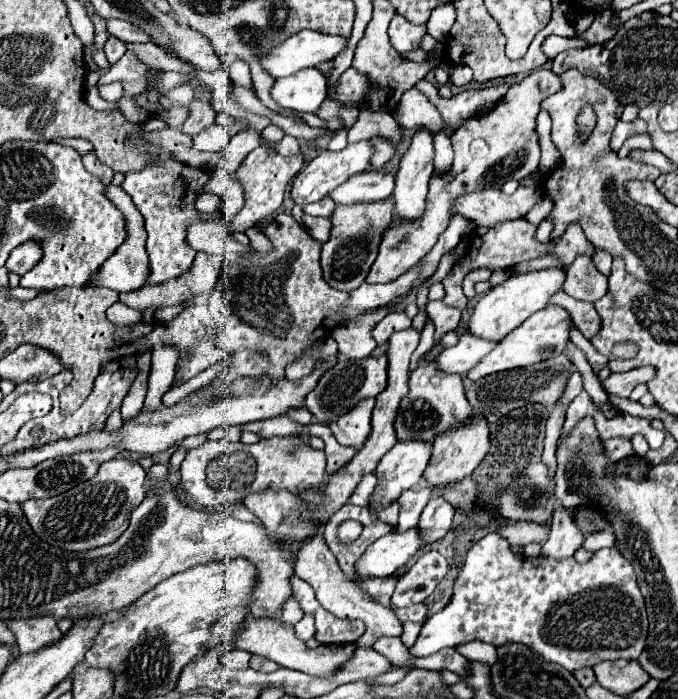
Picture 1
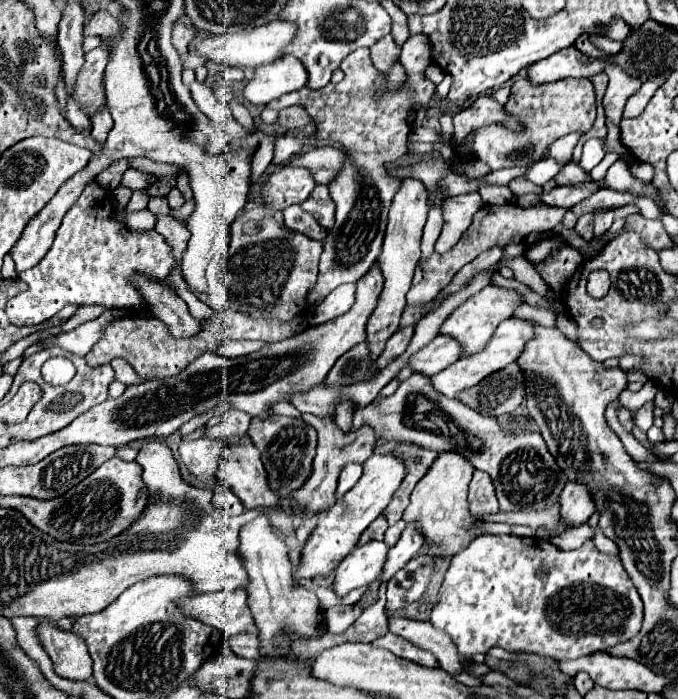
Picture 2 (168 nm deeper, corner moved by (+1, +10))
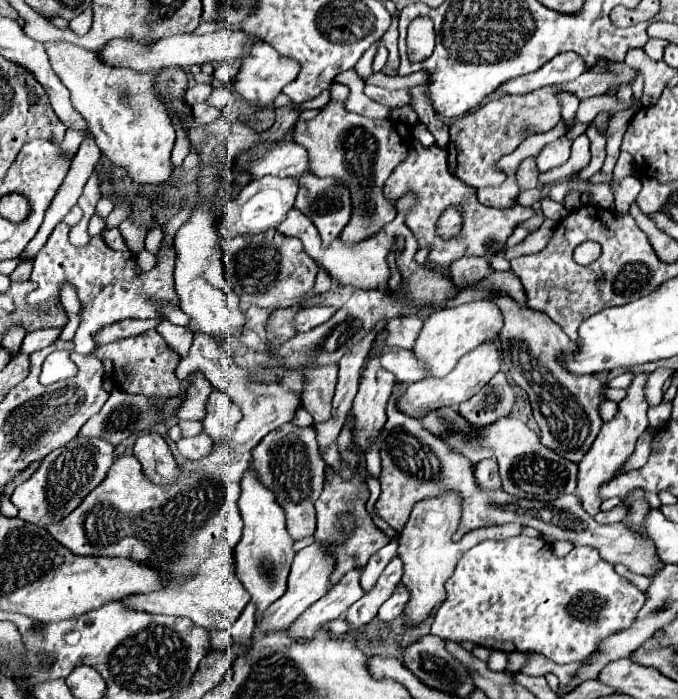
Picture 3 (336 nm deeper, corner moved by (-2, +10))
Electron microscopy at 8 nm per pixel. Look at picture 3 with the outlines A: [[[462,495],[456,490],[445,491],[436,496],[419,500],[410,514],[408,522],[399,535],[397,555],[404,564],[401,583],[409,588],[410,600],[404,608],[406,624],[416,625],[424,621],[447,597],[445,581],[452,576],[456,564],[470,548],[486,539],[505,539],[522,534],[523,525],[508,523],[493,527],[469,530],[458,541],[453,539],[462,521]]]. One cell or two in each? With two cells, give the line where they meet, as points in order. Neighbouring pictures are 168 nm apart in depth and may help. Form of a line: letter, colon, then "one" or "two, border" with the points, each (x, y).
A: one

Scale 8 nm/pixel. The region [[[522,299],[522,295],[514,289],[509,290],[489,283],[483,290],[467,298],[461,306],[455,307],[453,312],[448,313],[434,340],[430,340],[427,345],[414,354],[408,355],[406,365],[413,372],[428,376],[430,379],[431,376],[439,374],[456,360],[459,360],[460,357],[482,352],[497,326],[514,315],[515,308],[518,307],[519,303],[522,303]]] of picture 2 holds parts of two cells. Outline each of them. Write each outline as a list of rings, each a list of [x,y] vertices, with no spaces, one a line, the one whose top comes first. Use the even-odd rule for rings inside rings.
[[[489,283],[483,290],[467,298],[461,306],[455,307],[453,312],[448,313],[447,318],[440,325],[438,335],[452,337],[456,340],[461,347],[460,357],[480,353],[489,343],[497,326],[514,315],[515,308],[522,303],[522,299],[522,295],[514,289],[509,290]]]
[[[436,335],[427,345],[408,355],[406,365],[417,374],[431,376],[448,368],[461,355],[461,347],[452,337]]]

